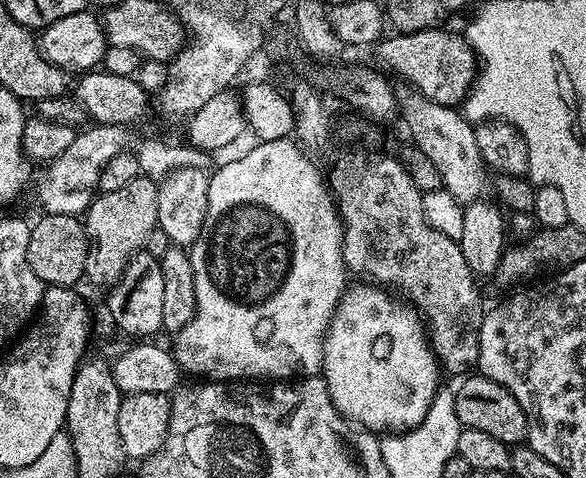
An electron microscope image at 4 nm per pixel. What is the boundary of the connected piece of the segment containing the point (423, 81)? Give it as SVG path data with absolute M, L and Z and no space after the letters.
M432 28L418 30L412 34L392 33L384 37L374 47L373 53L379 57L378 65L384 71L392 70L396 79L408 82L426 98L442 106L458 107L475 83L477 59L474 50L462 37L447 30Z

